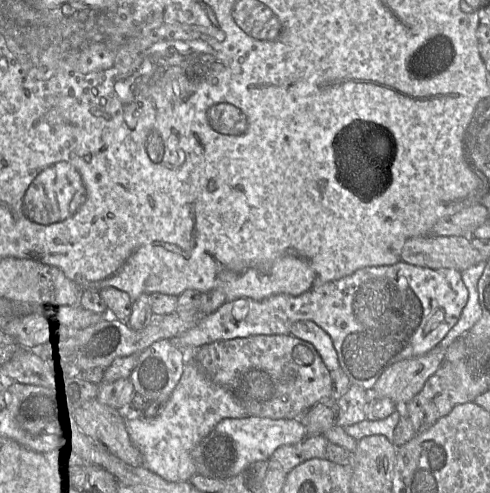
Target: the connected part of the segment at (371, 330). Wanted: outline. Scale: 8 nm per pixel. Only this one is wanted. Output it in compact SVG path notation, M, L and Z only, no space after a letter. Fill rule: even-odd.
M399 261L393 265L361 268L351 275L324 283L298 296L275 294L262 300L241 297L225 301L214 313L203 316L194 327L171 340L185 352L195 351L220 340L253 335L290 334L294 323L310 320L332 339L340 368L347 375L350 384L360 386L369 392L388 367L404 359L423 356L438 345L458 321L467 299L468 290L458 270L430 269ZM438 309L443 310L442 321L426 332L425 325L429 317Z

